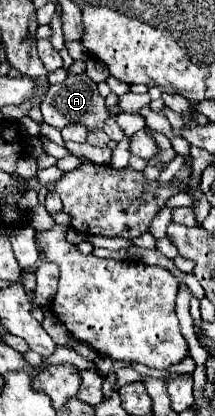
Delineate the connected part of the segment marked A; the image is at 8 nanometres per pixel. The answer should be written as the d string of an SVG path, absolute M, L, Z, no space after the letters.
M81 74L81 76L69 76L61 84L49 86L49 90L41 102L41 114L43 114L45 124L49 124L57 130L61 130L63 126L73 124L73 122L83 124L87 130L99 130L99 128L103 128L105 120L109 118L109 108L105 106L105 98L97 92L97 84L87 74Z

